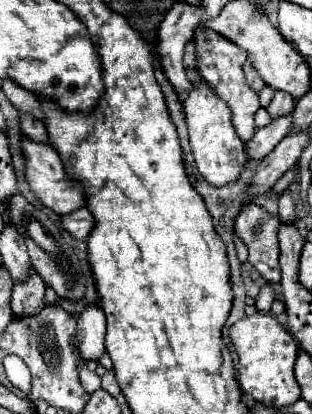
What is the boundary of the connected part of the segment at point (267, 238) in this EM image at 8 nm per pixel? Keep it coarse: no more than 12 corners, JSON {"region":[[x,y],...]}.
{"region":[[256,203],[234,223],[248,262],[268,283],[281,280],[278,217]]}

